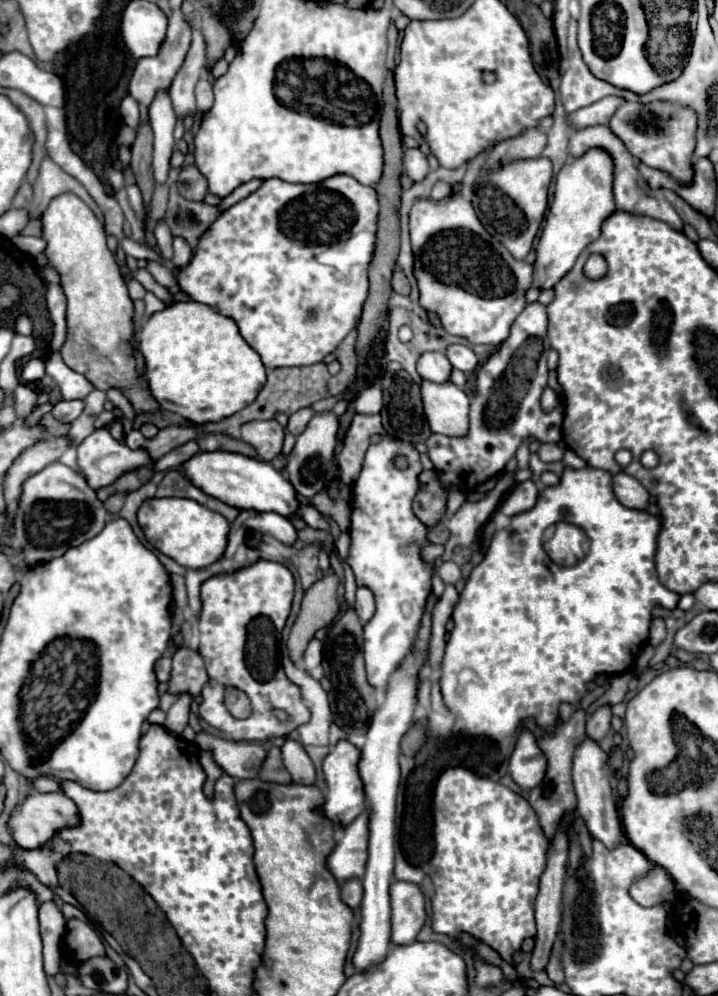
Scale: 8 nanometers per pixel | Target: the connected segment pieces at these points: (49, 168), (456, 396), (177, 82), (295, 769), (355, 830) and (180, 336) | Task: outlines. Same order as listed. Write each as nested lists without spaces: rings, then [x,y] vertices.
[[[46,157],[40,165],[40,173],[32,185],[34,189],[34,197],[32,197],[32,203],[28,207],[28,215],[30,215],[30,221],[32,219],[40,219],[44,209],[48,207],[50,199],[60,195],[60,193],[66,193],[66,191],[72,191],[76,193],[80,199],[84,199],[84,203],[88,203],[88,207],[98,215],[98,219],[102,221],[102,213],[98,209],[98,205],[94,203],[94,199],[86,193],[86,189],[74,179],[70,177],[68,173],[64,173],[50,157]]]
[[[422,379],[422,407],[430,431],[450,437],[466,435],[468,431],[468,397],[454,383],[434,383]]]
[[[194,27],[192,43],[186,53],[186,59],[170,85],[170,95],[172,95],[172,105],[174,105],[176,115],[186,117],[188,113],[196,111],[194,87],[196,87],[204,67],[206,67],[206,41],[204,41],[200,27]]]
[[[286,739],[286,743],[282,745],[282,761],[286,765],[286,769],[290,771],[292,775],[292,781],[294,783],[300,783],[300,785],[312,785],[314,783],[314,765],[312,765],[312,759],[308,757],[308,753],[304,751],[304,747],[294,741],[294,739]]]
[[[358,815],[352,827],[346,827],[342,839],[328,855],[328,871],[342,885],[348,879],[364,877],[364,859],[368,857],[364,843],[368,843],[368,815]]]
[[[196,301],[174,303],[164,311],[154,313],[138,335],[138,351],[142,353],[146,363],[144,377],[150,395],[158,401],[162,409],[178,413],[196,425],[218,423],[226,417],[232,417],[234,413],[250,405],[266,383],[266,369],[260,363],[260,355],[256,355],[256,351],[252,351],[252,347],[244,343],[236,323],[220,315],[212,307],[204,307]]]

